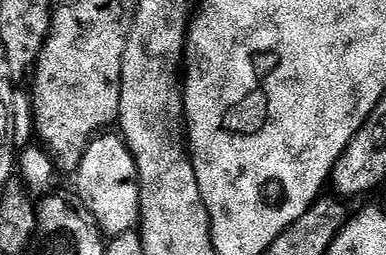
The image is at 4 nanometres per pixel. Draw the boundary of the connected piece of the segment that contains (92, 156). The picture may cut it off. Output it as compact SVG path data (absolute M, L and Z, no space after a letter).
M112 131L93 137L82 155L82 163L74 170L74 192L94 215L100 232L105 235L125 233L140 224L140 180L138 167L124 138Z

